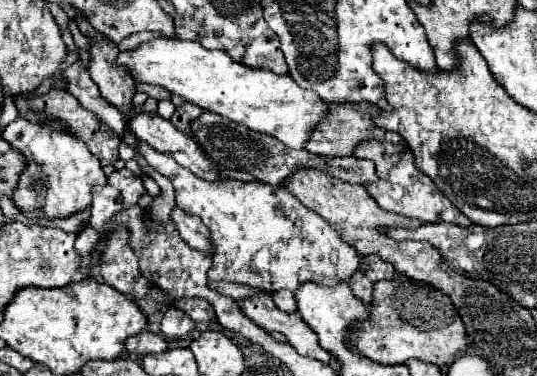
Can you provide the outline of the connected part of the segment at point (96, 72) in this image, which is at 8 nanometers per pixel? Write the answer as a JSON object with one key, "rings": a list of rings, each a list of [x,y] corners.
{"rings":[[[92,40],[90,48],[92,64],[88,68],[92,80],[100,88],[100,94],[110,106],[122,110],[124,118],[128,120],[134,112],[132,98],[136,94],[134,80],[130,78],[128,70],[114,64],[114,58],[118,56],[118,48],[108,40]]]}

